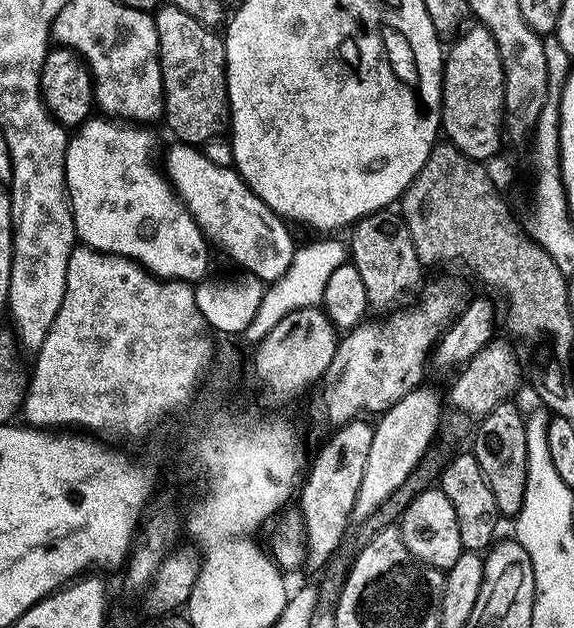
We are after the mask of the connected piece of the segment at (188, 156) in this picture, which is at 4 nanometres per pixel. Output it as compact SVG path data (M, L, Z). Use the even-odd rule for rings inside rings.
M174 143L166 153L164 172L167 181L173 185L178 198L186 204L187 211L194 216L194 222L202 228L202 233L211 246L219 245L239 265L239 270L256 275L263 283L279 281L294 258L296 240L294 241L293 235L290 234L291 226L278 214L273 213L268 203L260 199L260 195L256 195L247 187L237 169L229 164L217 165L202 152L201 148L192 145Z

